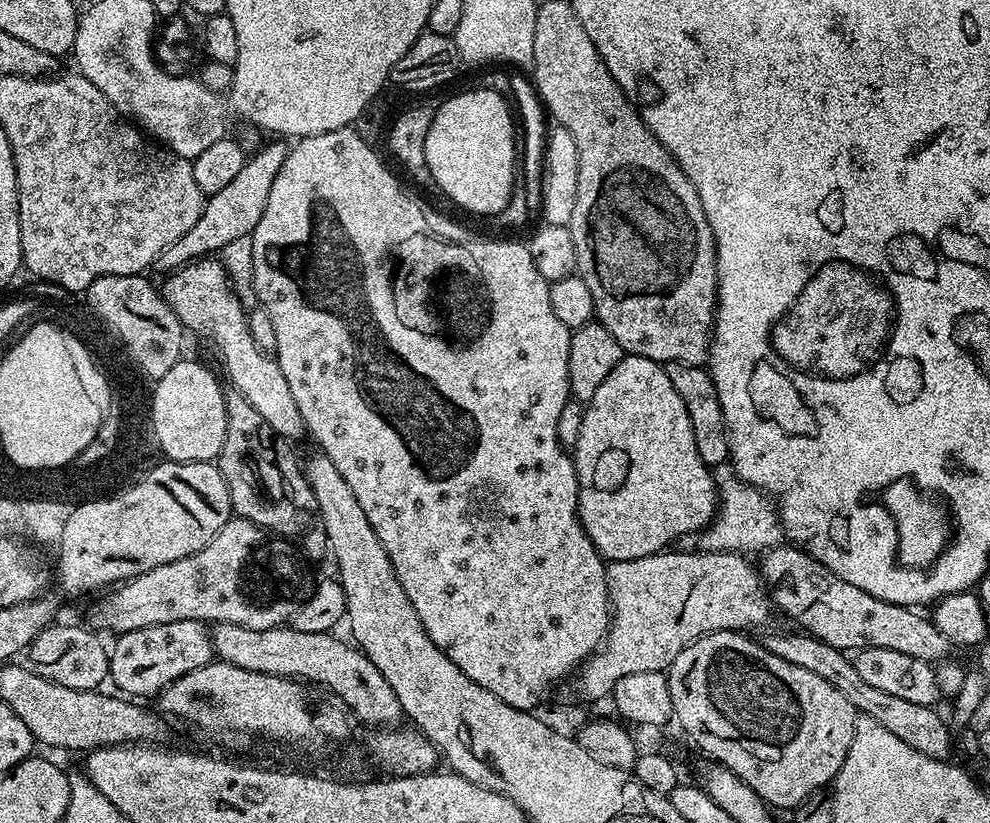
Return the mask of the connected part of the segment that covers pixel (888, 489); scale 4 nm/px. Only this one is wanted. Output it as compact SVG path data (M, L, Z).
M892 476L892 480L884 480L884 484L876 484L876 488L864 488L860 496L856 496L856 504L860 508L880 508L888 520L892 520L892 536L896 536L896 544L892 544L892 564L900 568L900 572L920 572L920 576L928 576L928 572L936 572L936 564L952 552L952 544L960 540L960 520L956 520L956 508L952 508L952 500L948 500L948 492L944 488L928 488L928 484L920 484L916 476Z

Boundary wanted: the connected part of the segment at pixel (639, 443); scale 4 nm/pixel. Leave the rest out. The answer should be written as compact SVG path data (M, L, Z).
M625 355L623 360L606 374L606 382L598 386L594 398L586 401L584 417L582 418L582 430L578 430L578 442L574 449L576 462L576 477L578 478L578 506L576 512L580 515L580 525L586 530L590 542L599 550L605 561L629 560L630 558L646 558L655 552L665 551L675 542L679 536L699 534L712 523L718 507L716 495L716 483L712 477L712 468L702 462L698 455L698 446L694 446L694 426L690 426L690 414L686 414L686 405L678 390L674 390L670 382L665 365L657 364L650 358Z

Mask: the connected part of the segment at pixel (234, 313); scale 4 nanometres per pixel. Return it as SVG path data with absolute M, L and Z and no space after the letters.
M219 259L195 260L185 268L171 273L165 279L168 281L162 284L164 301L172 307L189 333L198 332L212 340L224 363L224 372L232 382L231 387L242 394L242 398L246 398L246 402L250 402L258 414L262 414L266 426L270 426L270 430L277 432L284 440L296 442L306 432L302 414L298 414L298 402L294 402L294 394L290 394L290 386L282 375L275 355L263 352L258 342L250 338L246 308L240 305L228 281L227 270L216 260Z

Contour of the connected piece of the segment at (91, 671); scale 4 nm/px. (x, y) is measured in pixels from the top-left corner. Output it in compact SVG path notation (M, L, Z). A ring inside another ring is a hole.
M53 622L43 628L32 640L27 649L31 667L42 678L50 682L58 682L58 686L70 686L70 690L99 689L103 680L109 679L108 661L109 649L99 640L97 633L91 627L79 628L76 624L60 624ZM96 635L96 636L95 636Z

